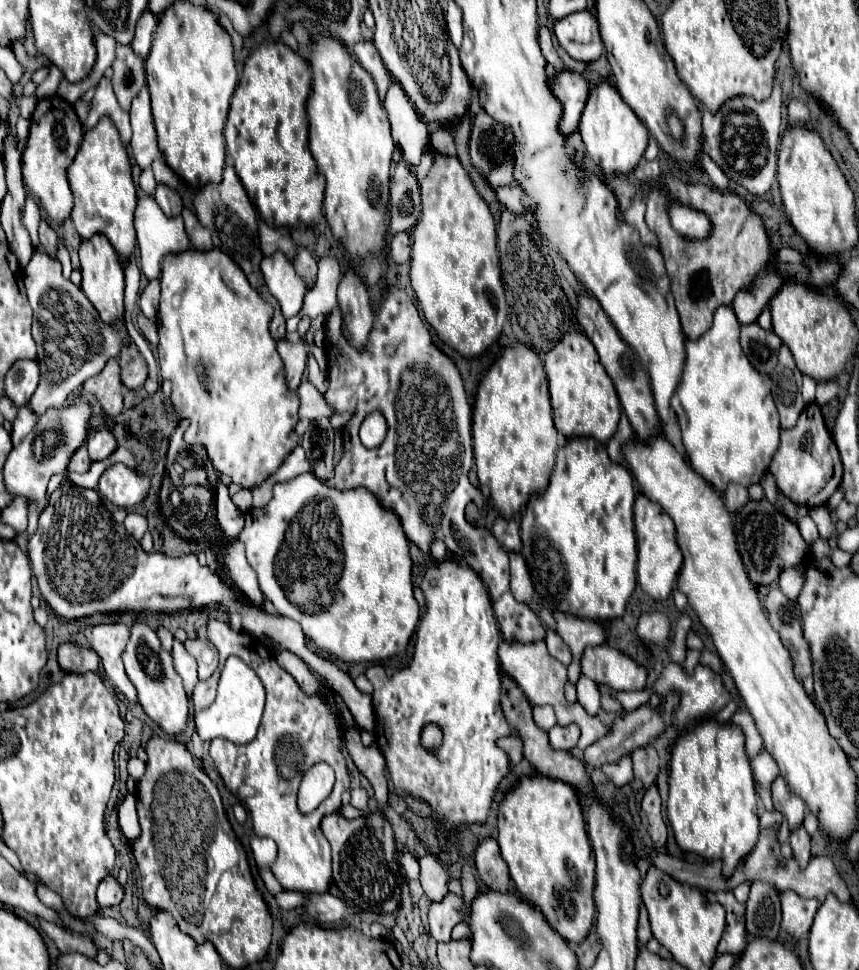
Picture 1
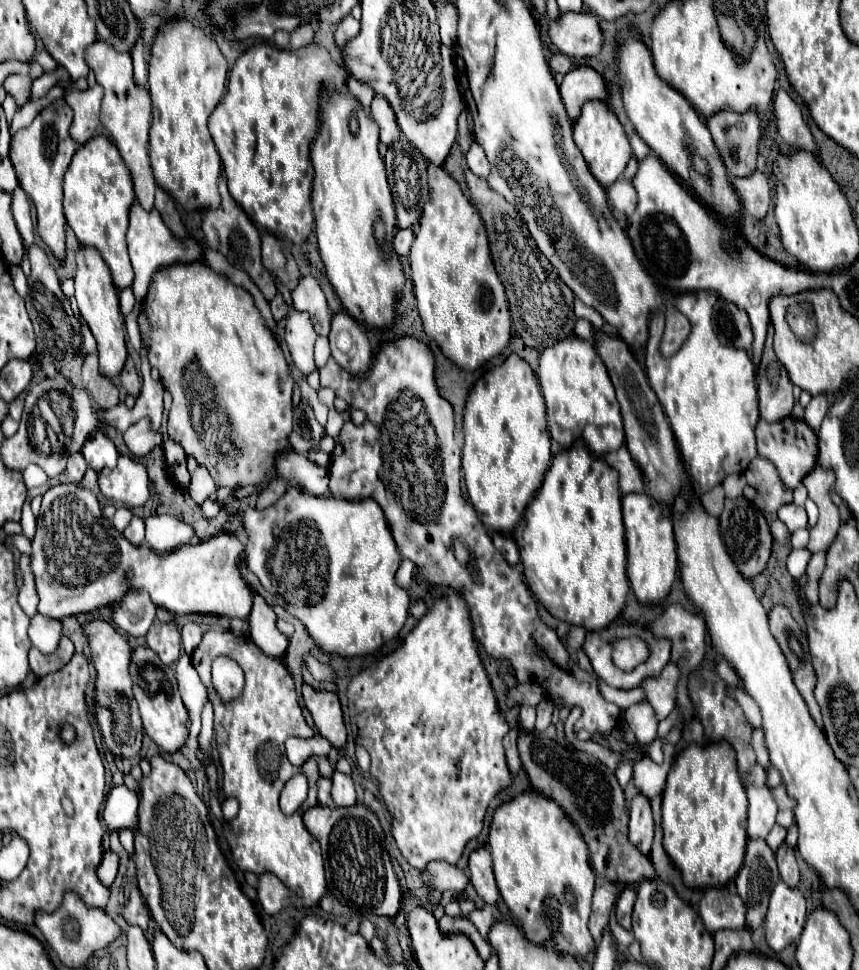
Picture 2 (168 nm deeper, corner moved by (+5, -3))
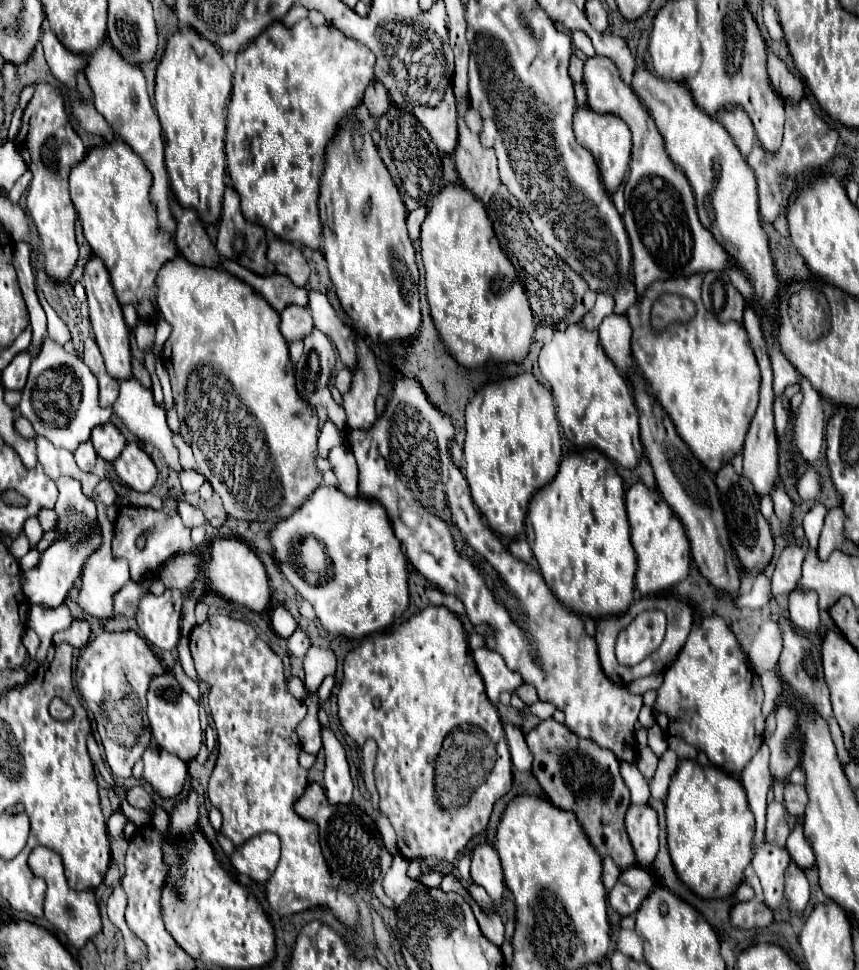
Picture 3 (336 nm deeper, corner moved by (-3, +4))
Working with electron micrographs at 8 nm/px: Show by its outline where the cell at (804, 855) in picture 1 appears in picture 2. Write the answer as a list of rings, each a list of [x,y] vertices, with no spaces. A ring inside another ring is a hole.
[[[784,843],[784,845],[776,851],[776,861],[778,861],[778,871],[780,871],[782,881],[784,881],[788,887],[794,887],[794,889],[796,889],[798,883],[800,883],[800,871],[798,871],[798,863],[796,863],[794,849]]]

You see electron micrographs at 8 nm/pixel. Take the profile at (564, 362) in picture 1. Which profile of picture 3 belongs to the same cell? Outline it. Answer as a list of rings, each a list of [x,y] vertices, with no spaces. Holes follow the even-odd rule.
[[[572,324],[566,330],[556,330],[552,340],[546,342],[540,350],[540,372],[550,384],[552,396],[556,398],[557,418],[562,428],[569,426],[574,435],[574,444],[578,447],[594,446],[602,450],[608,458],[624,468],[636,468],[638,458],[642,458],[638,412],[634,406],[632,390],[628,380],[618,372],[614,362],[604,352],[598,332],[586,330],[582,324]]]

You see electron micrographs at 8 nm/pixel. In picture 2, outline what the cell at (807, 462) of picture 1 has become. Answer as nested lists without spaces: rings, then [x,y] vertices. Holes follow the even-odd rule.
[[[786,417],[778,423],[768,423],[760,419],[756,427],[756,445],[758,445],[758,455],[774,463],[780,479],[790,489],[796,489],[796,485],[802,483],[804,475],[814,467],[818,455],[816,435],[812,433],[812,429],[804,421],[796,421],[792,417]]]

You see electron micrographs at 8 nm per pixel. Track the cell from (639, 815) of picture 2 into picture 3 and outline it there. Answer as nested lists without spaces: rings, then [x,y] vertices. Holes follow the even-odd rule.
[[[648,804],[630,806],[626,812],[626,830],[636,848],[638,864],[650,866],[658,852],[658,814]]]

